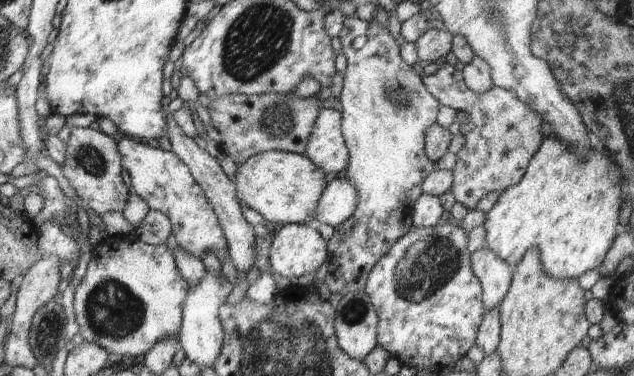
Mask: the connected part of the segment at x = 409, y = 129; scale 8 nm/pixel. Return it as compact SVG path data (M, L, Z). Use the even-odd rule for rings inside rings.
M357 16L344 19L341 31L342 53L347 58L347 70L343 79L341 133L349 151L347 179L357 191L357 205L353 215L333 231L327 242L327 265L329 273L325 284L331 293L343 297L351 291L364 291L369 273L377 261L413 227L412 214L417 199L422 195L425 177L437 171L437 163L431 163L425 154L425 133L437 120L440 104L423 84L421 72L408 65L400 55L400 47L391 36L388 27L377 20L364 21Z

